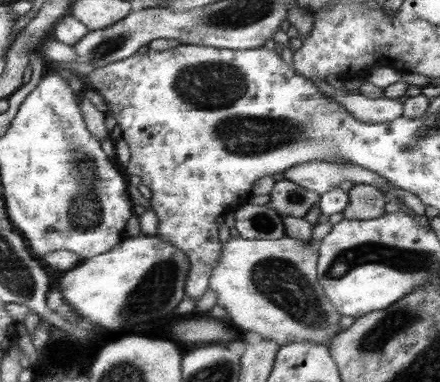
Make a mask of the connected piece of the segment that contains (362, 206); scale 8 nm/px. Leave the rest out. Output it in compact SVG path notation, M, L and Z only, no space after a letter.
M375 185L354 186L347 192L349 200L342 213L329 216L331 224L336 224L346 219L376 219L385 214L387 198L380 188Z

